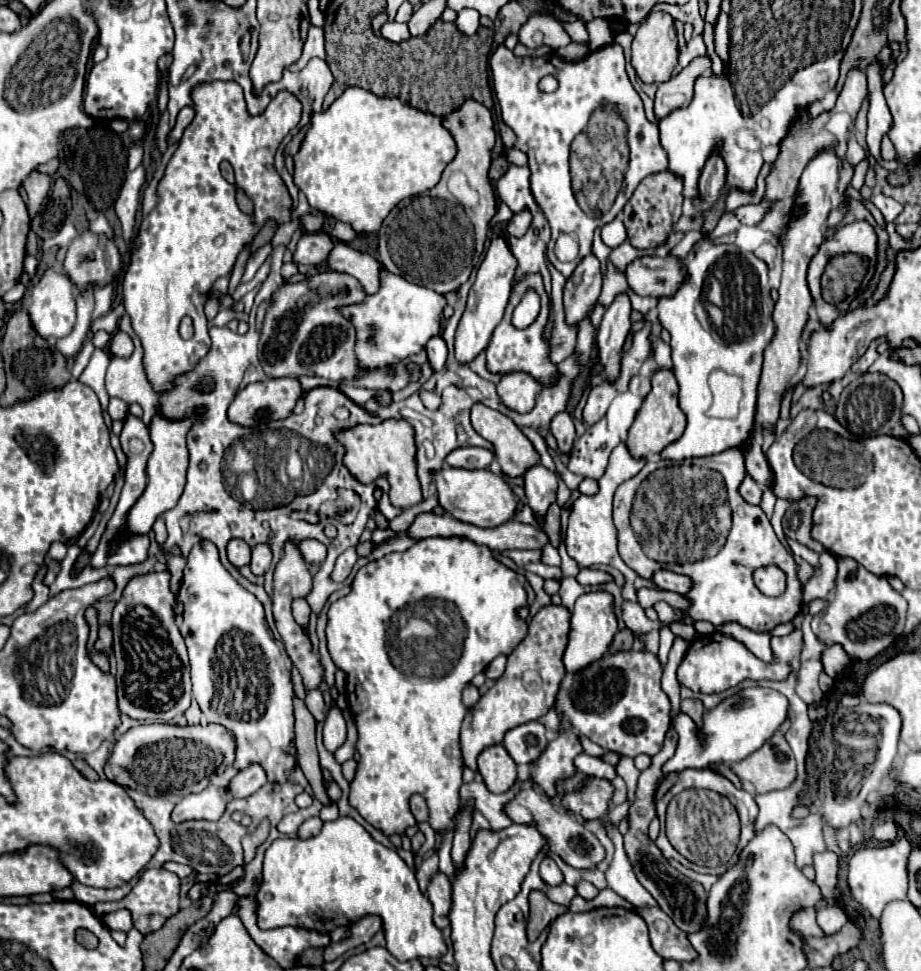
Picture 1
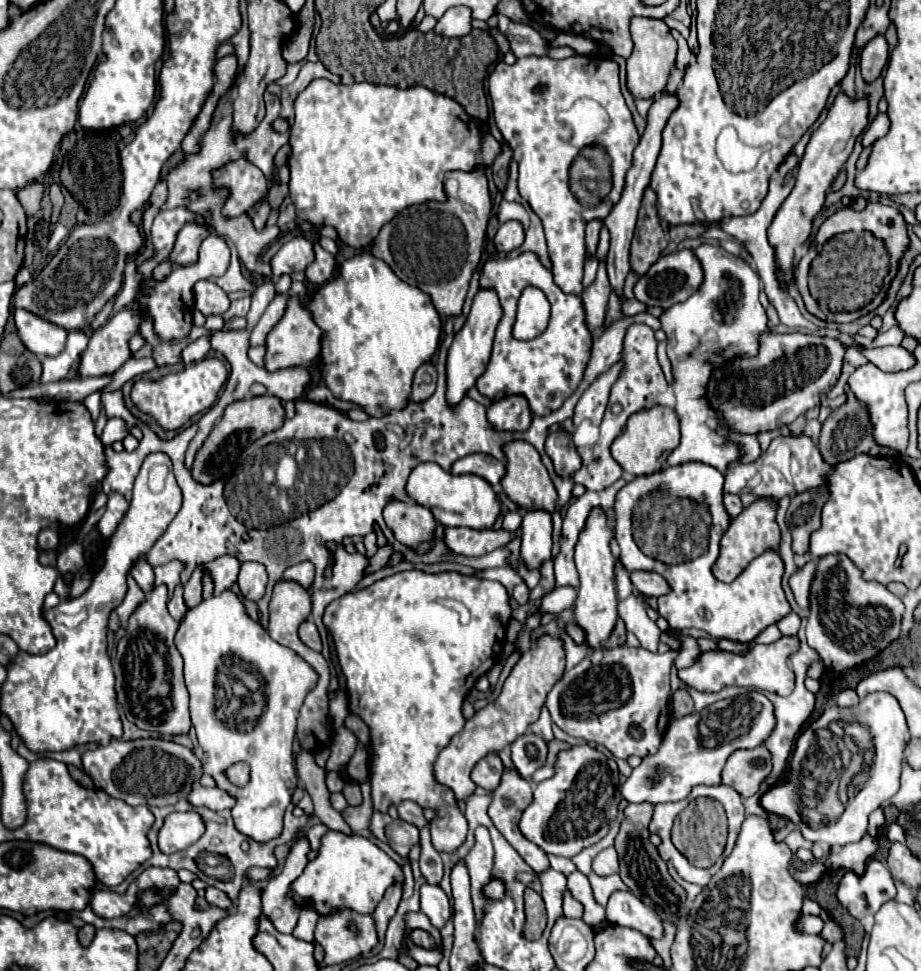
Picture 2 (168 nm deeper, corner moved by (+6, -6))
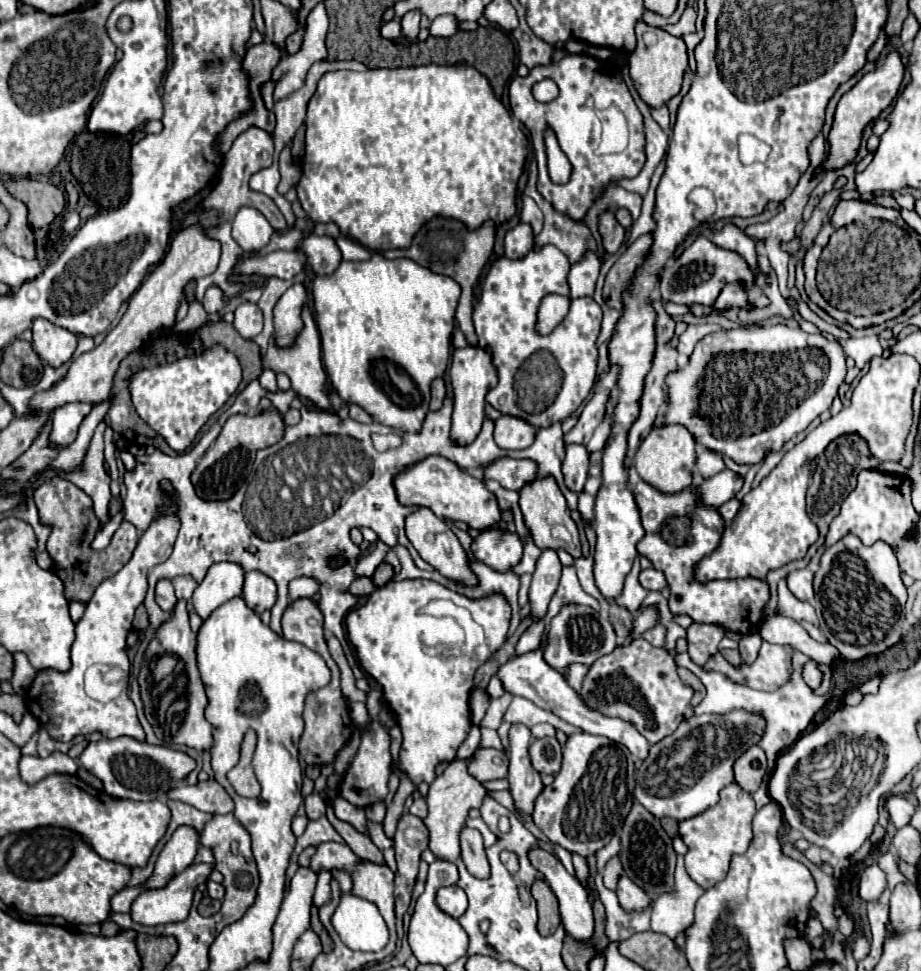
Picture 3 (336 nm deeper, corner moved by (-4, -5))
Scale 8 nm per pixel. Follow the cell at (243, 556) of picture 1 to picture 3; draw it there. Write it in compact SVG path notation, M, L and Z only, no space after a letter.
M216 562L210 566L206 578L194 590L192 602L198 616L204 620L216 606L242 594L244 568L236 562Z

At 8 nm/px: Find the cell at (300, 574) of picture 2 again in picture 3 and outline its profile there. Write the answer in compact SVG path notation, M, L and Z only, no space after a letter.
M300 576L294 578L290 582L290 600L298 600L298 598L310 598L318 592L318 582L312 576Z

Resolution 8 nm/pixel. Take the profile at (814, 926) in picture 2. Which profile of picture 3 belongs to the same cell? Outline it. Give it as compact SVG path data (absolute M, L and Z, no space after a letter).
M810 918L810 920L808 920L808 924L806 924L804 938L806 938L806 940L812 940L812 938L818 938L822 932L824 932L824 928L822 928L820 920L818 920L818 918Z

